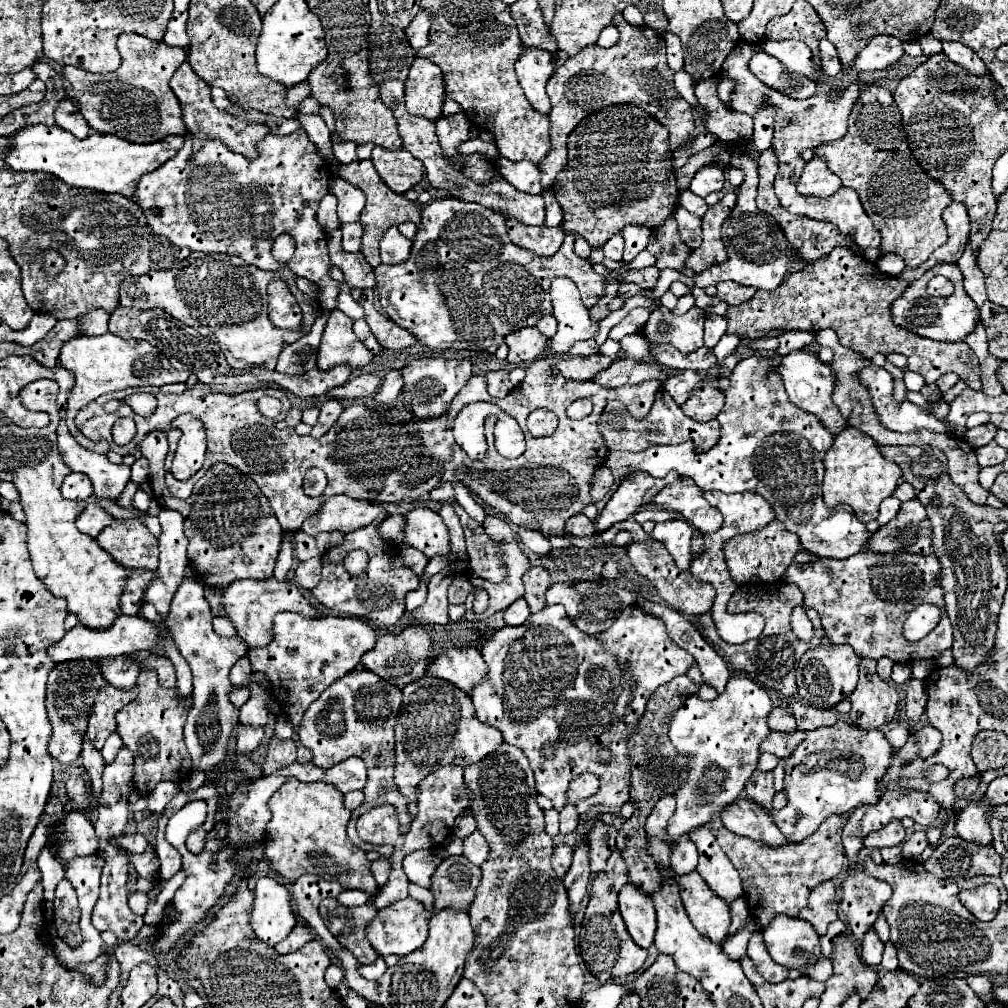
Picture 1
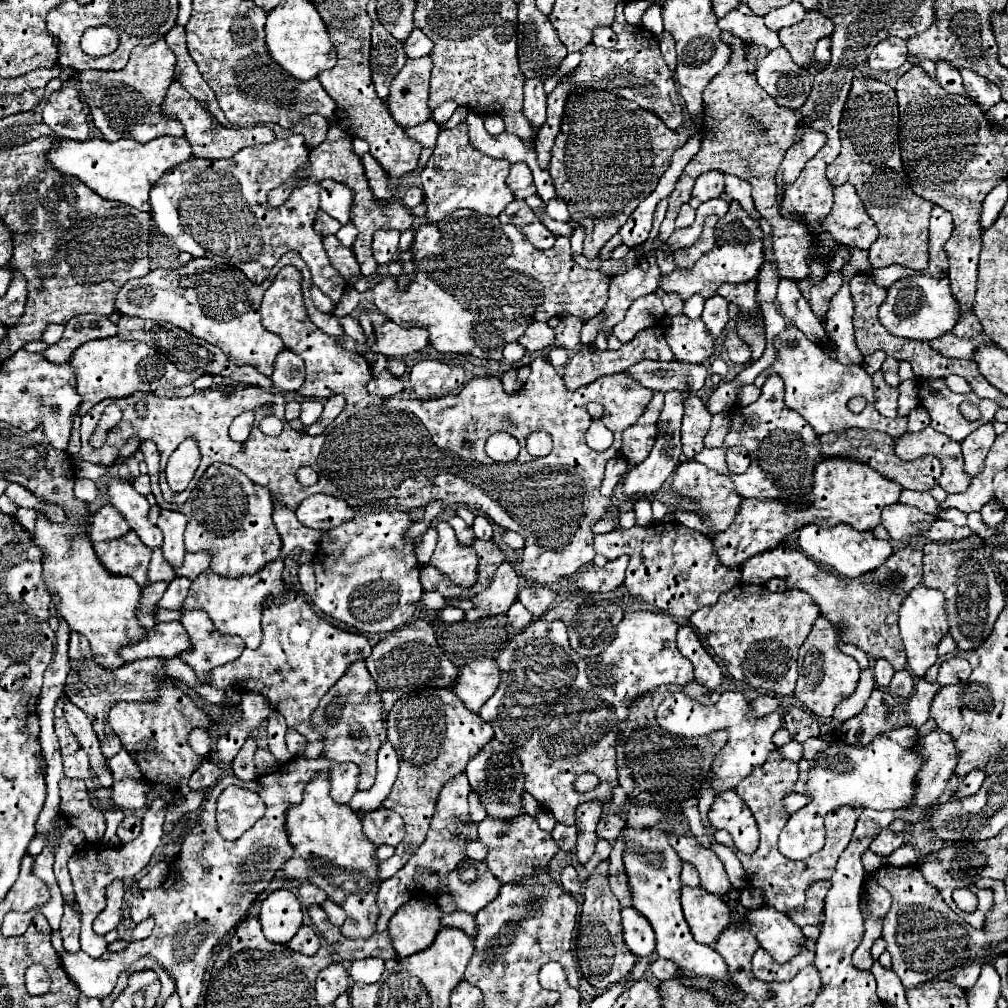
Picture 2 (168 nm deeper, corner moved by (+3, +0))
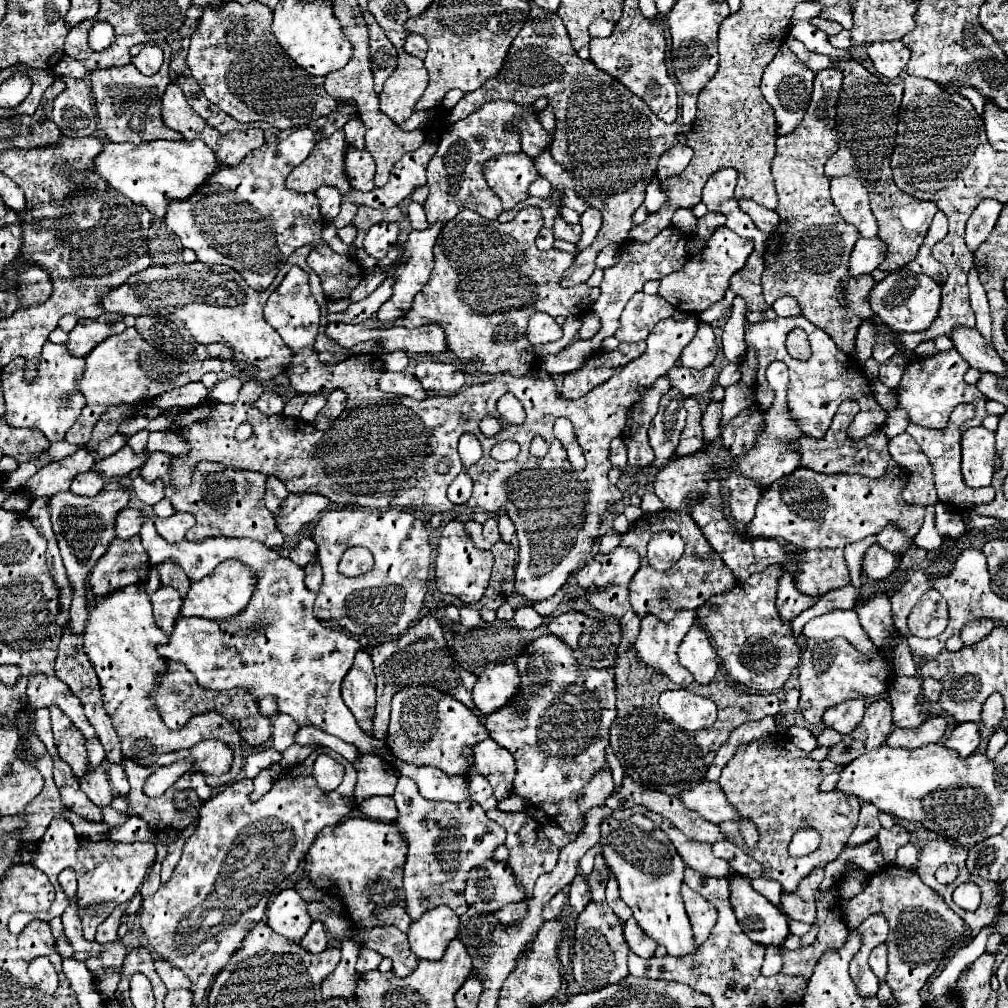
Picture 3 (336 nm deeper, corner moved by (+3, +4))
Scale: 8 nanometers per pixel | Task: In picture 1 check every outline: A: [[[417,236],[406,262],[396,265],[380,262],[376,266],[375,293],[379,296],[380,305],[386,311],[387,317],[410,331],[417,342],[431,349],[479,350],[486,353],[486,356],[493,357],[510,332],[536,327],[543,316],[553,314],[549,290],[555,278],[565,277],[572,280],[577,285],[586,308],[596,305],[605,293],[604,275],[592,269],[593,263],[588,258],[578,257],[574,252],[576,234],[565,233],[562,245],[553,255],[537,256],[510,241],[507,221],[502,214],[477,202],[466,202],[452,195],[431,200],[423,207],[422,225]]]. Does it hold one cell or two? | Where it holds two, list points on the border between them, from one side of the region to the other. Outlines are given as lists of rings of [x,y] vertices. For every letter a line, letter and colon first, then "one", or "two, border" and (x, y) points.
A: one

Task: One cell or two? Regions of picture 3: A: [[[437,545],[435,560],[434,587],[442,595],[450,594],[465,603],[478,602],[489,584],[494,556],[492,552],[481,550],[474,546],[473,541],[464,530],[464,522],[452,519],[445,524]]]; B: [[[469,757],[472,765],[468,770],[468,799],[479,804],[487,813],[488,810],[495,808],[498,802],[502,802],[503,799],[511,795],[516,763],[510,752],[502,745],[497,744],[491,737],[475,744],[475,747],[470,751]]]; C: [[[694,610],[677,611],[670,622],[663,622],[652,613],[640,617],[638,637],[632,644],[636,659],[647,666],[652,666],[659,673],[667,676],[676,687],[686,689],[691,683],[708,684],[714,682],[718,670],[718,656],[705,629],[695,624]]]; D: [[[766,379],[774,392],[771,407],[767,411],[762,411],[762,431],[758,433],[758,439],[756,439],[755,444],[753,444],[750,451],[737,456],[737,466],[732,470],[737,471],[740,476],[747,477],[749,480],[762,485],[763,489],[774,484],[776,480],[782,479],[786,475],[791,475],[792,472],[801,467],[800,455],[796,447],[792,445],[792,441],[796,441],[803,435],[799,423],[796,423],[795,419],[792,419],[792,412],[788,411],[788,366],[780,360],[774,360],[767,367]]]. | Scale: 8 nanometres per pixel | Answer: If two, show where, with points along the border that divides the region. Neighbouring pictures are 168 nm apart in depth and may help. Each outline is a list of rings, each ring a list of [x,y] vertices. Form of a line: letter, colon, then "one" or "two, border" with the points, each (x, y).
A: one
B: two, border (470, 754), (473, 756), (475, 770), (487, 781), (494, 797), (498, 801)
C: two, border (694, 623), (677, 646), (678, 661), (691, 674), (694, 681)
D: one

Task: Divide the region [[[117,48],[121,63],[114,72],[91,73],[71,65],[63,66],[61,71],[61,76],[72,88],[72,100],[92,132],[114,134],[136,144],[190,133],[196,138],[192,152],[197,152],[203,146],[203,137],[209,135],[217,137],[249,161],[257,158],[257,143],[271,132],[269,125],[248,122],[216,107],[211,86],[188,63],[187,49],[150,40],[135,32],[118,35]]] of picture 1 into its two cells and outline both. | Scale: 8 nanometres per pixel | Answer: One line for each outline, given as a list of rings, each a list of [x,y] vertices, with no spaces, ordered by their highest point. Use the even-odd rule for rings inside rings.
[[[135,32],[118,35],[117,48],[121,63],[114,72],[91,73],[71,65],[63,66],[61,71],[72,88],[72,100],[92,132],[114,134],[136,144],[187,134],[181,104],[171,87],[172,75],[187,61],[187,49],[150,40]]]
[[[188,61],[180,65],[172,75],[171,87],[181,104],[186,129],[190,135],[196,138],[193,142],[192,152],[197,152],[203,146],[203,137],[209,135],[217,137],[232,151],[242,154],[249,161],[257,158],[257,143],[263,136],[267,136],[268,132],[271,132],[269,125],[261,122],[248,122],[244,118],[232,116],[229,112],[216,107],[212,101],[211,86],[192,70]]]

